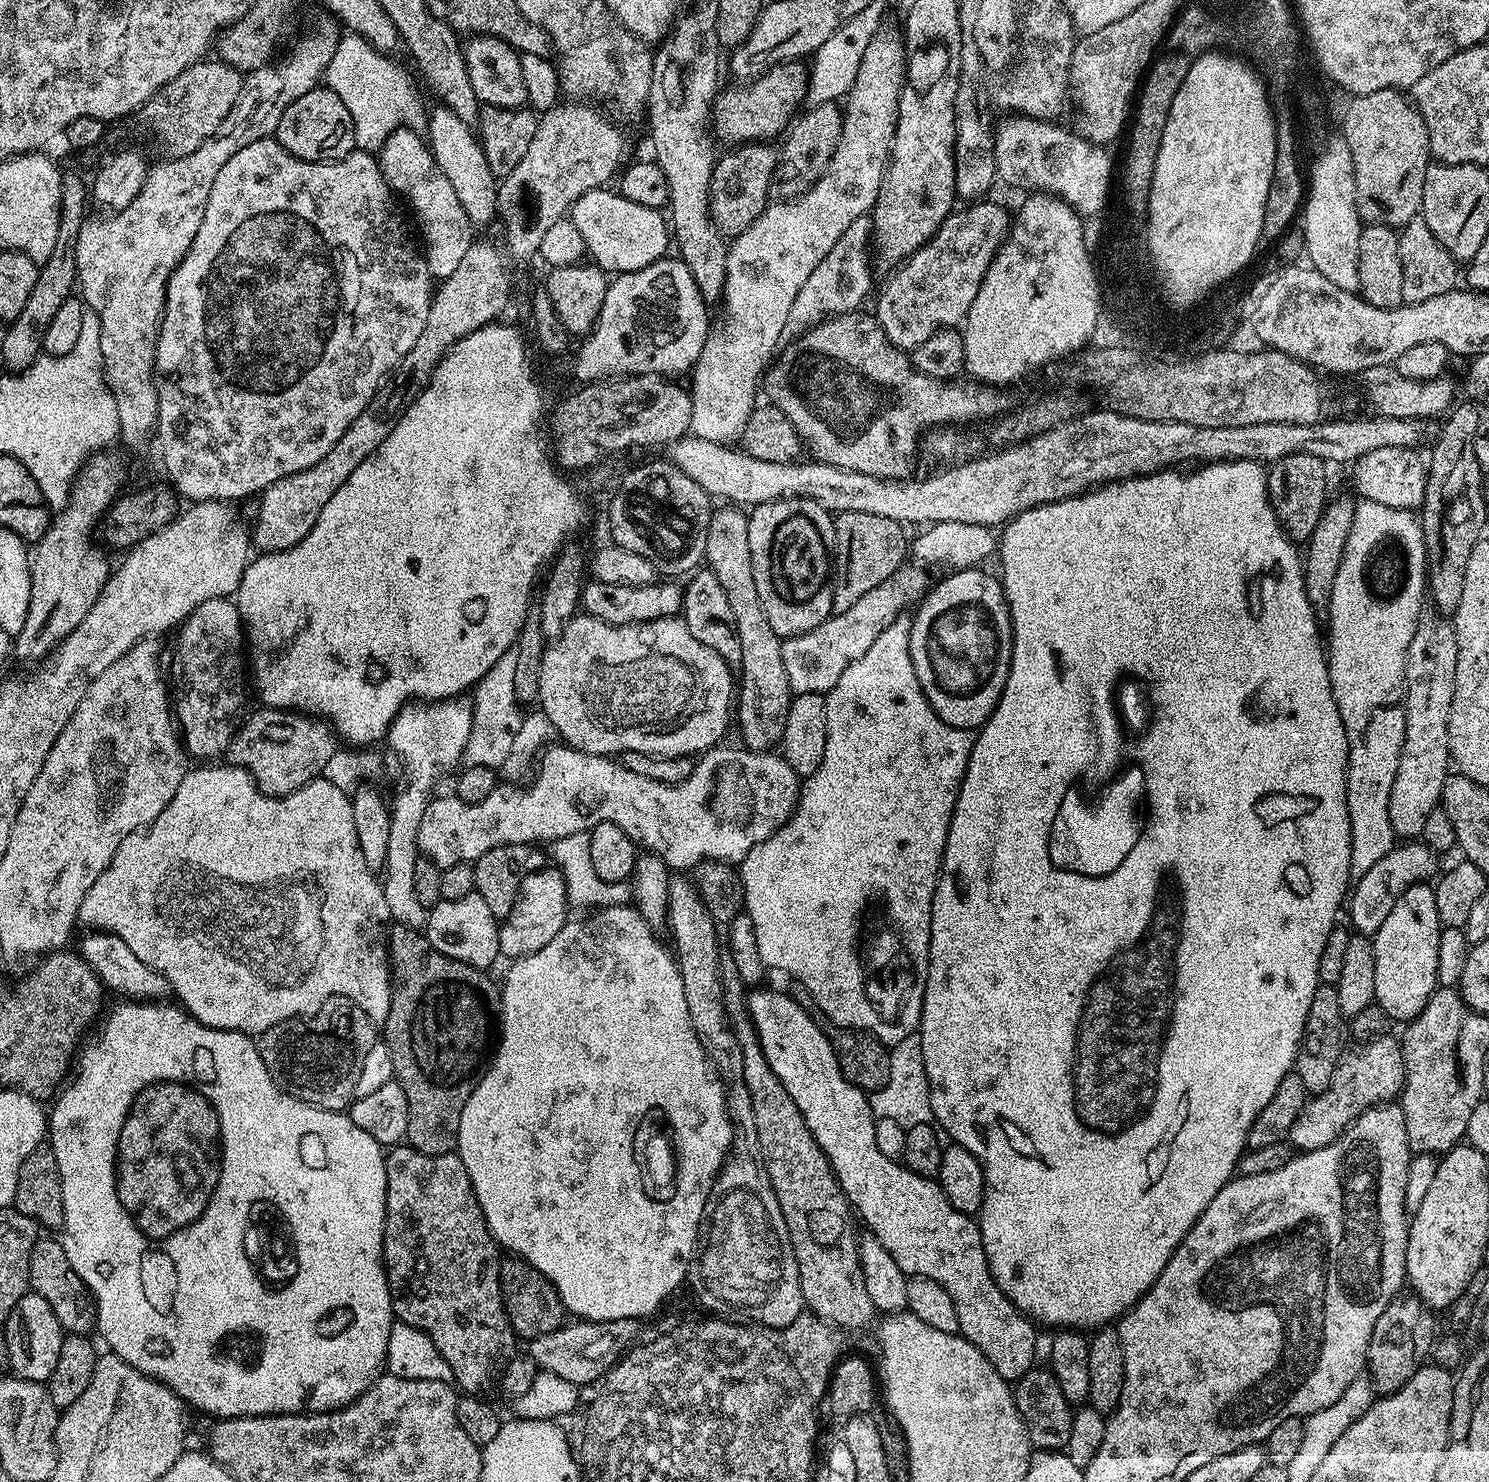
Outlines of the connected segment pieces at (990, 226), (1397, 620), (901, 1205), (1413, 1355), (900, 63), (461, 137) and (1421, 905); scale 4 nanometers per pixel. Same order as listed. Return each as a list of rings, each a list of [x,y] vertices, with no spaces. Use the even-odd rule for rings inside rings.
[[[972,202],[965,212],[953,211],[942,226],[912,256],[891,273],[876,300],[874,315],[886,338],[896,348],[922,346],[939,328],[963,325],[978,298],[978,286],[986,278],[990,262],[1008,236],[1010,212],[1000,204]]]
[[[1360,500],[1354,510],[1354,522],[1350,526],[1350,534],[1346,538],[1346,550],[1342,554],[1342,566],[1338,566],[1338,578],[1334,578],[1334,590],[1330,598],[1330,606],[1326,617],[1326,655],[1328,657],[1328,673],[1330,674],[1330,686],[1334,694],[1334,702],[1338,706],[1338,714],[1342,714],[1342,726],[1348,731],[1348,813],[1350,814],[1350,838],[1352,839],[1352,849],[1350,850],[1350,874],[1352,880],[1357,881],[1378,862],[1378,858],[1386,858],[1390,850],[1397,847],[1398,837],[1394,826],[1390,822],[1390,790],[1394,790],[1394,778],[1398,774],[1398,764],[1402,758],[1402,746],[1406,738],[1406,718],[1404,717],[1404,667],[1406,666],[1406,654],[1410,642],[1416,633],[1416,627],[1422,615],[1424,600],[1426,604],[1426,569],[1428,566],[1428,551],[1424,545],[1424,527],[1420,524],[1417,513],[1406,508],[1395,508],[1394,506],[1384,506],[1382,502],[1370,502],[1369,500]],[[1389,534],[1398,534],[1408,540],[1408,554],[1411,563],[1410,587],[1404,592],[1401,599],[1397,599],[1390,605],[1379,607],[1376,603],[1371,603],[1365,593],[1365,579],[1361,568],[1364,568],[1364,557],[1368,556],[1369,549],[1372,549],[1372,543],[1378,544],[1383,536]]]
[[[757,987],[746,996],[748,1016],[756,1027],[756,1037],[762,1046],[762,1054],[774,1070],[778,1082],[786,1086],[786,1094],[794,1098],[794,1106],[806,1118],[806,1126],[810,1126],[810,1134],[820,1143],[820,1149],[826,1154],[830,1166],[834,1170],[836,1180],[848,1199],[849,1205],[864,1219],[869,1233],[876,1237],[886,1250],[890,1250],[890,1258],[898,1262],[905,1276],[927,1276],[938,1282],[950,1298],[954,1298],[954,1310],[958,1310],[959,1335],[969,1340],[994,1366],[994,1370],[1004,1380],[1015,1382],[1021,1380],[1037,1363],[1036,1331],[1037,1325],[1020,1313],[1006,1294],[998,1290],[998,1282],[990,1274],[988,1255],[984,1253],[979,1223],[973,1217],[962,1214],[950,1206],[946,1194],[940,1189],[936,1180],[927,1180],[914,1174],[903,1163],[886,1158],[882,1150],[874,1143],[874,1126],[876,1117],[872,1114],[872,1102],[869,1093],[854,1086],[842,1074],[842,1066],[838,1066],[838,1058],[834,1054],[834,1046],[826,1038],[826,1034],[812,1020],[812,1013],[802,1010],[798,1002],[794,1002],[787,991],[775,992],[772,988]]]
[[[1415,1294],[1404,1295],[1397,1295],[1390,1306],[1382,1310],[1382,1318],[1378,1318],[1378,1326],[1374,1326],[1368,1347],[1366,1372],[1374,1381],[1375,1391],[1380,1394],[1397,1392],[1402,1385],[1410,1382],[1410,1378],[1414,1378],[1414,1374],[1429,1363],[1438,1336],[1433,1309],[1423,1304]]]
[[[880,30],[870,41],[869,45],[866,46],[866,50],[864,55],[862,56],[861,65],[858,66],[857,77],[854,78],[853,86],[846,95],[846,102],[843,105],[842,111],[844,113],[844,125],[842,126],[842,138],[838,142],[838,146],[834,150],[834,154],[832,155],[832,161],[828,163],[828,168],[820,175],[820,181],[816,183],[815,186],[811,188],[808,192],[803,192],[801,196],[796,197],[794,200],[789,200],[787,202],[772,202],[769,203],[768,207],[764,209],[764,213],[760,217],[757,218],[746,231],[742,234],[738,234],[734,237],[731,243],[728,244],[728,257],[726,258],[726,282],[724,283],[724,294],[722,297],[722,309],[724,308],[724,316],[725,320],[721,322],[720,325],[713,327],[711,331],[708,333],[708,341],[704,343],[702,346],[702,354],[698,354],[698,362],[692,368],[690,373],[690,379],[692,379],[692,384],[690,383],[690,395],[692,398],[692,405],[690,406],[690,432],[691,435],[697,436],[698,438],[704,438],[706,442],[714,442],[715,444],[723,444],[725,446],[732,446],[737,443],[744,435],[744,427],[748,424],[748,419],[750,418],[750,414],[752,413],[753,408],[757,407],[758,399],[756,400],[756,392],[758,396],[758,389],[762,384],[762,377],[766,371],[766,369],[771,365],[774,357],[777,355],[778,349],[782,344],[782,330],[783,327],[786,326],[786,318],[789,317],[790,306],[794,303],[794,298],[797,297],[799,290],[801,290],[802,286],[806,283],[806,278],[810,277],[810,274],[813,273],[815,266],[818,265],[818,262],[821,262],[822,258],[825,258],[826,254],[829,253],[831,249],[833,249],[834,244],[838,240],[838,238],[842,237],[842,234],[845,233],[847,229],[849,229],[850,222],[853,222],[859,216],[868,216],[871,213],[872,208],[876,205],[876,199],[878,198],[878,190],[882,186],[882,178],[884,177],[884,168],[888,164],[888,153],[892,151],[892,139],[894,138],[894,130],[896,129],[896,120],[898,119],[898,102],[900,101],[900,95],[902,94],[902,86],[904,85],[904,65],[906,61],[904,59],[904,42],[899,31],[896,32],[885,32],[885,30]]]
[[[443,106],[429,111],[426,116],[426,140],[432,150],[432,157],[446,174],[450,186],[454,186],[454,194],[462,202],[462,208],[474,226],[488,224],[497,219],[496,203],[498,202],[498,178],[490,170],[490,162],[486,162],[486,154],[482,150],[473,125],[462,122],[454,110]]]
[[[1425,882],[1410,886],[1410,890],[1406,890],[1398,902],[1394,902],[1390,914],[1386,914],[1382,926],[1378,926],[1376,935],[1371,937],[1374,950],[1374,1002],[1389,1021],[1413,1020],[1436,991],[1441,927],[1436,889]]]

